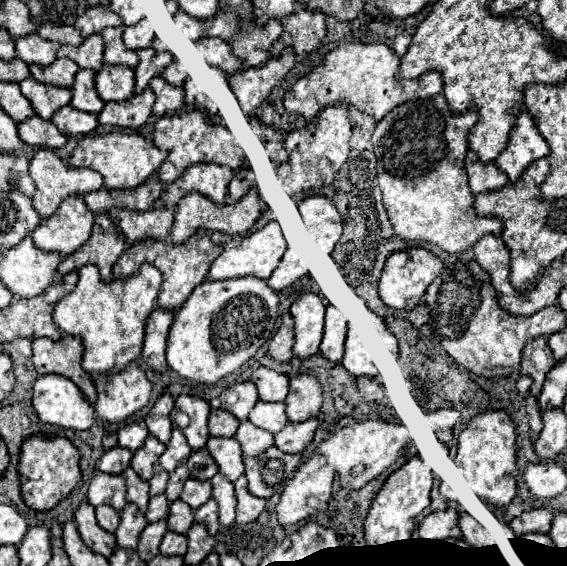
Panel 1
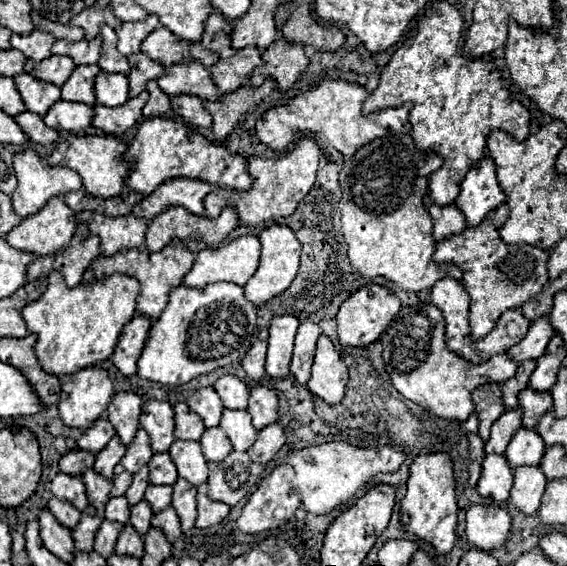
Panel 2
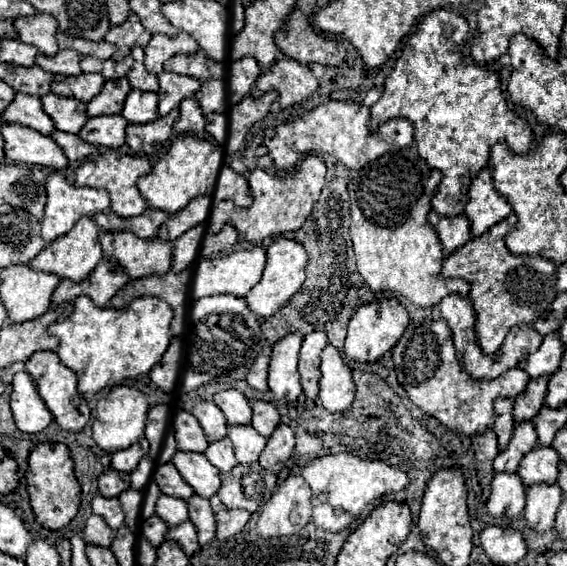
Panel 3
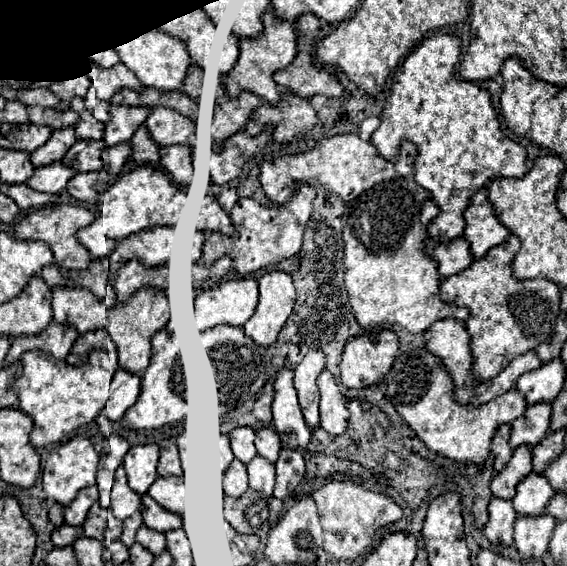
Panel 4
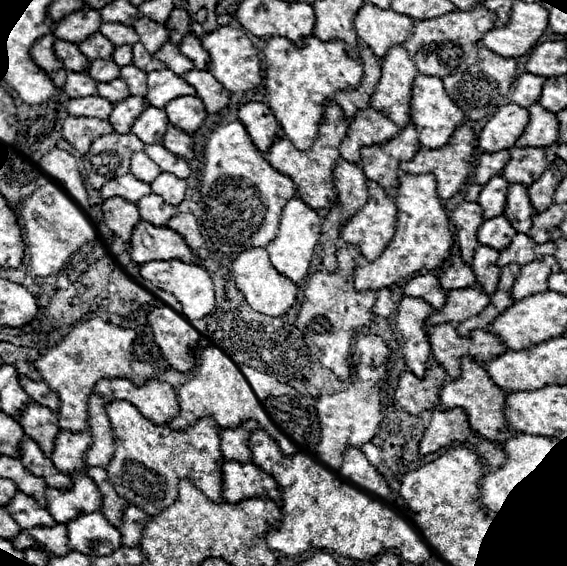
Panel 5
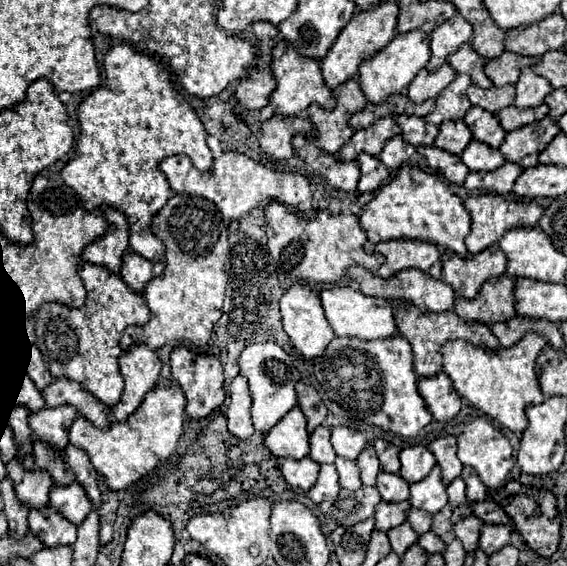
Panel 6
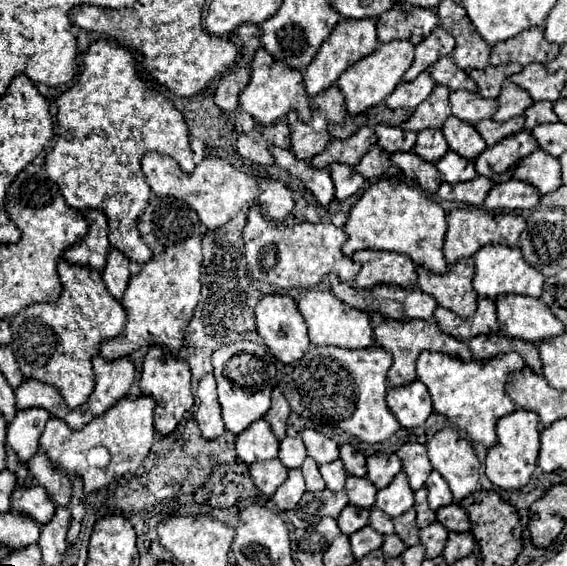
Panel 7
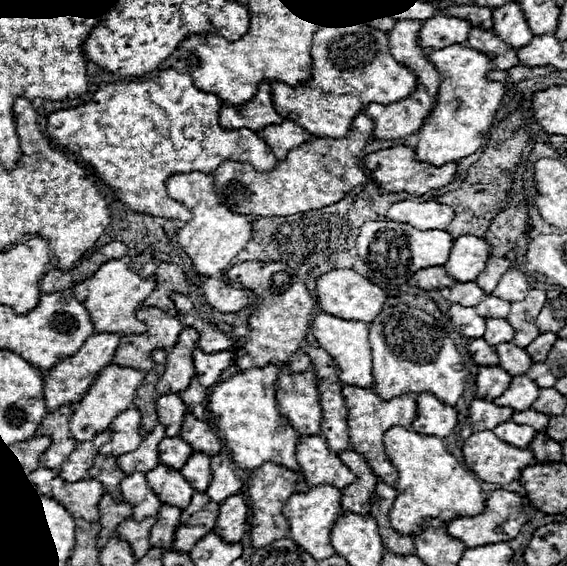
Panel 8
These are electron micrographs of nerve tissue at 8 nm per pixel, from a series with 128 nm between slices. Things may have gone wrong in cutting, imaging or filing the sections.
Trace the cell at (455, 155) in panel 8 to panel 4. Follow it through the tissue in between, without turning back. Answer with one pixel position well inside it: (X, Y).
(420, 390)

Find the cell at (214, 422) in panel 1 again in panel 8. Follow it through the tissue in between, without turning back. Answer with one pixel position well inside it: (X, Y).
(484, 354)

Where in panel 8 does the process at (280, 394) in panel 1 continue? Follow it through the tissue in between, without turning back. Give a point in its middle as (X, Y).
(473, 326)

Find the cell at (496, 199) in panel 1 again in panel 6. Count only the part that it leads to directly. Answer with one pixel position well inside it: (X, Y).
(83, 345)

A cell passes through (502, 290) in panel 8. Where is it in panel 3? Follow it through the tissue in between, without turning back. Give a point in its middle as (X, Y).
(248, 444)

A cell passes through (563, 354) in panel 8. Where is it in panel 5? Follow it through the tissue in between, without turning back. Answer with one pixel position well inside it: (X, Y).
(115, 91)

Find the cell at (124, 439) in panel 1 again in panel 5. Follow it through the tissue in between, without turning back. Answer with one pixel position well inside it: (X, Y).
(189, 46)

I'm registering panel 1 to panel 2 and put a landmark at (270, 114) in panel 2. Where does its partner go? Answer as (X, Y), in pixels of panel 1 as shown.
(299, 96)

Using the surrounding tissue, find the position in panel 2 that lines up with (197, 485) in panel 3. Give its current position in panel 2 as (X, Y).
(185, 478)

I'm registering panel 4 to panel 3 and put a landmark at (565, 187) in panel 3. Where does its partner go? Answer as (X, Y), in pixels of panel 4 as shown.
(566, 198)

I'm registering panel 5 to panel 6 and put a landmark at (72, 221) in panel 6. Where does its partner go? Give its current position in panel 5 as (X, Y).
(240, 519)

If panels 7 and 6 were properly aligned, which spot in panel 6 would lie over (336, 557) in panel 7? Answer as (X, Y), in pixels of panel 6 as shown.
(371, 558)

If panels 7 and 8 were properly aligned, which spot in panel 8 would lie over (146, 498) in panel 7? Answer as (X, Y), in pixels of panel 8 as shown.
(500, 147)

